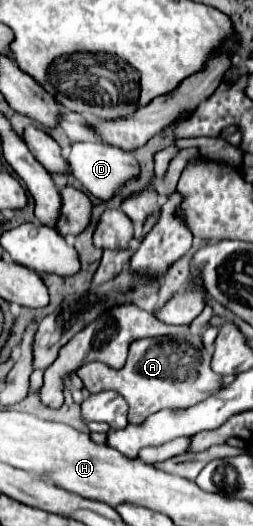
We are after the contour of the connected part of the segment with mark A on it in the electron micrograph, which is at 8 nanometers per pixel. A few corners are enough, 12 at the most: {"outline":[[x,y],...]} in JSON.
{"outline":[[141,338],[123,368],[77,370],[115,390],[129,422],[187,408],[219,388],[201,340]]}

